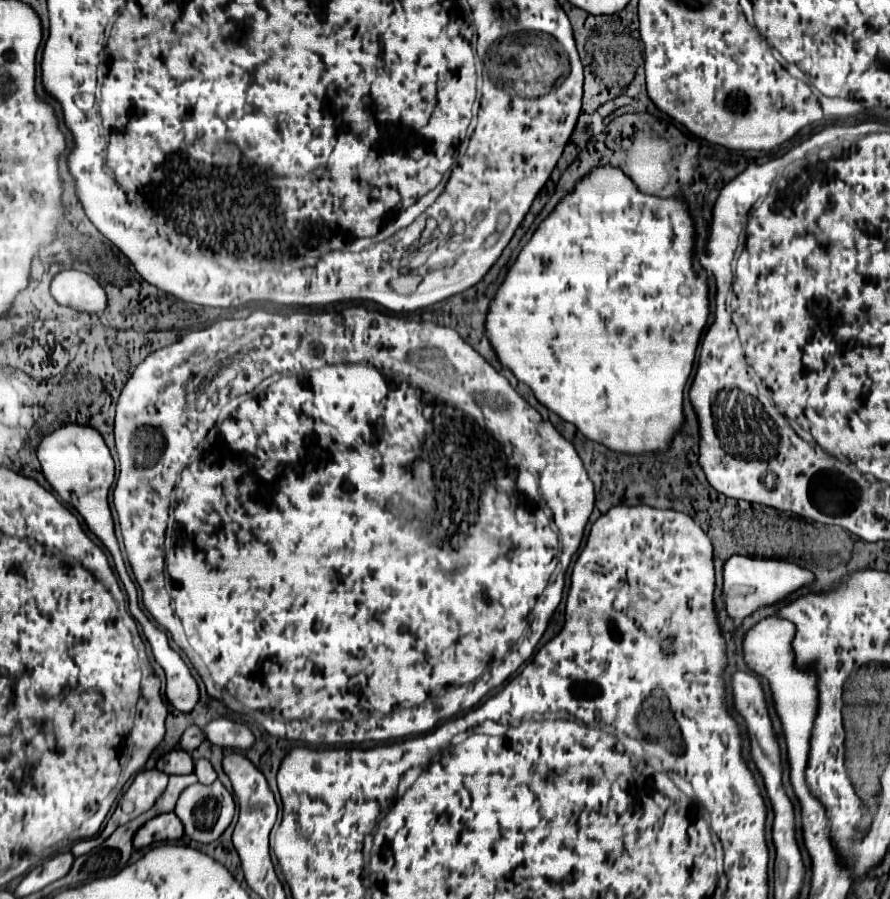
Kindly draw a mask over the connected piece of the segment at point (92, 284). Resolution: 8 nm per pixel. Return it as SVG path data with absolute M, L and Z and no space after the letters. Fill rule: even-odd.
M79 270L59 272L51 282L53 298L67 308L77 312L103 312L107 308L107 294L101 284Z

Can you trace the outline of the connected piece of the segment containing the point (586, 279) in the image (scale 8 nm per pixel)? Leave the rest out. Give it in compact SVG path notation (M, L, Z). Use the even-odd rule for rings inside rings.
M595 166L587 172L571 192L567 192L553 212L539 224L531 240L523 246L517 260L509 266L503 282L497 286L493 300L489 302L485 316L485 332L487 340L497 354L499 362L515 374L515 378L527 384L535 398L551 412L555 412L561 420L571 422L577 430L605 448L619 454L657 454L669 450L673 438L681 432L685 422L683 414L683 390L689 380L695 352L703 334L703 328L709 320L709 282L707 276L697 272L693 266L695 254L695 222L689 210L689 204L683 196L673 198L649 198L649 194L641 194L633 180L617 166Z

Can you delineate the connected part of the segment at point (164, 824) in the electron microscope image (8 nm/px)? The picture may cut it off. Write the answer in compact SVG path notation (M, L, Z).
M173 812L159 814L137 830L137 834L133 836L133 846L145 848L145 846L151 846L153 842L179 840L181 836L183 836L183 824L179 822L179 818Z

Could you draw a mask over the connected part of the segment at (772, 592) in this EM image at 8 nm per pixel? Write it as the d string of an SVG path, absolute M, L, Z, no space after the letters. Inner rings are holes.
M731 556L723 564L723 602L727 616L733 620L743 620L745 616L753 614L763 604L773 604L785 598L787 594L799 590L801 586L813 582L813 574L797 564L783 562L783 560L763 560L763 558L745 558L745 556Z

